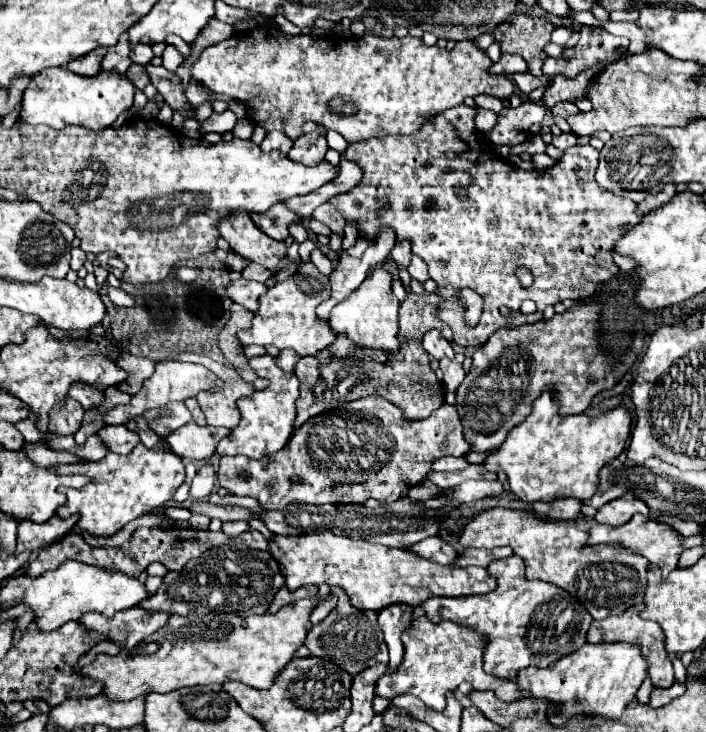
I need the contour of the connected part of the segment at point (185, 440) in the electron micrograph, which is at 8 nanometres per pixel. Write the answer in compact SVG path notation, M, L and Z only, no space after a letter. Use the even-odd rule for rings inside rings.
M187 423L173 433L173 453L187 455L187 459L203 461L215 453L219 439L223 437L221 427L201 427L197 423Z

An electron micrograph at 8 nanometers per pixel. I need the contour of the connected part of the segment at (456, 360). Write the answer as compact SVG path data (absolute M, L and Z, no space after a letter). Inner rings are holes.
M457 353L453 359L449 359L449 357L443 357L439 363L441 363L441 371L443 371L443 383L445 383L445 389L447 391L455 391L459 385L461 385L461 381L463 381L463 377L465 377L465 373L463 373L463 355L461 353Z

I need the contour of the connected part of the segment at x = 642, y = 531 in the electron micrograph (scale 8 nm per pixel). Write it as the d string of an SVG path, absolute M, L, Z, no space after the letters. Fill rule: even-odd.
M633 515L633 519L629 523L625 523L623 527L615 527L615 529L609 529L609 525L593 525L589 529L589 543L617 543L621 547L627 547L627 549L633 549L633 553L645 557L649 563L657 565L663 573L663 579L677 567L677 561L679 561L679 555L683 551L681 547L681 541L679 541L679 535L673 533L673 529L669 525L659 525L655 519L647 519L643 515Z

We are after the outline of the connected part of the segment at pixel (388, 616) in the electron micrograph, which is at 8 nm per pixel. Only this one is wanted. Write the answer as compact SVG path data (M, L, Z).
M395 603L379 611L379 627L385 635L385 643L389 647L389 671L395 671L403 659L403 643L401 633L411 625L413 607L405 603Z

